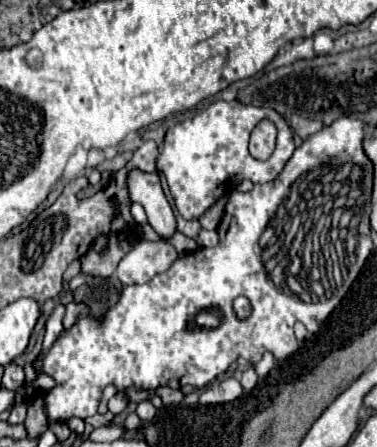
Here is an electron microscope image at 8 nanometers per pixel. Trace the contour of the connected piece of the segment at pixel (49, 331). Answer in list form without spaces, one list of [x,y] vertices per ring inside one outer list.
[[[58,306],[52,314],[52,318],[46,324],[46,334],[44,336],[52,336],[52,344],[58,338],[58,334],[62,332],[62,316],[64,316],[64,306]]]

